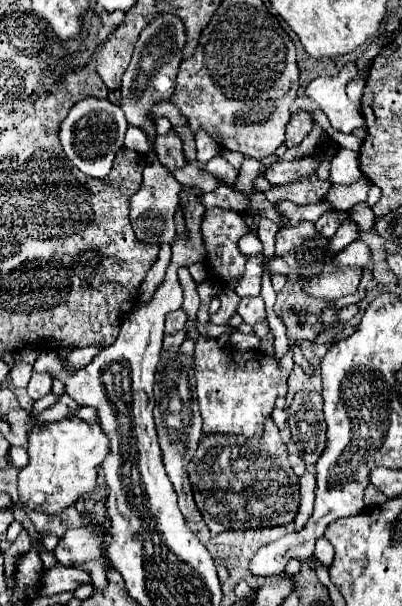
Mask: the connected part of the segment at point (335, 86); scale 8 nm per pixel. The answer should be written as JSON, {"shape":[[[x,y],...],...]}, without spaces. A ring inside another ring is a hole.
{"shape":[[[347,64],[335,78],[315,78],[305,90],[307,96],[327,114],[331,126],[345,134],[351,134],[355,128],[365,126],[359,106],[351,104],[351,100],[345,94],[345,86],[351,78],[355,78],[355,74],[355,64]]]}

